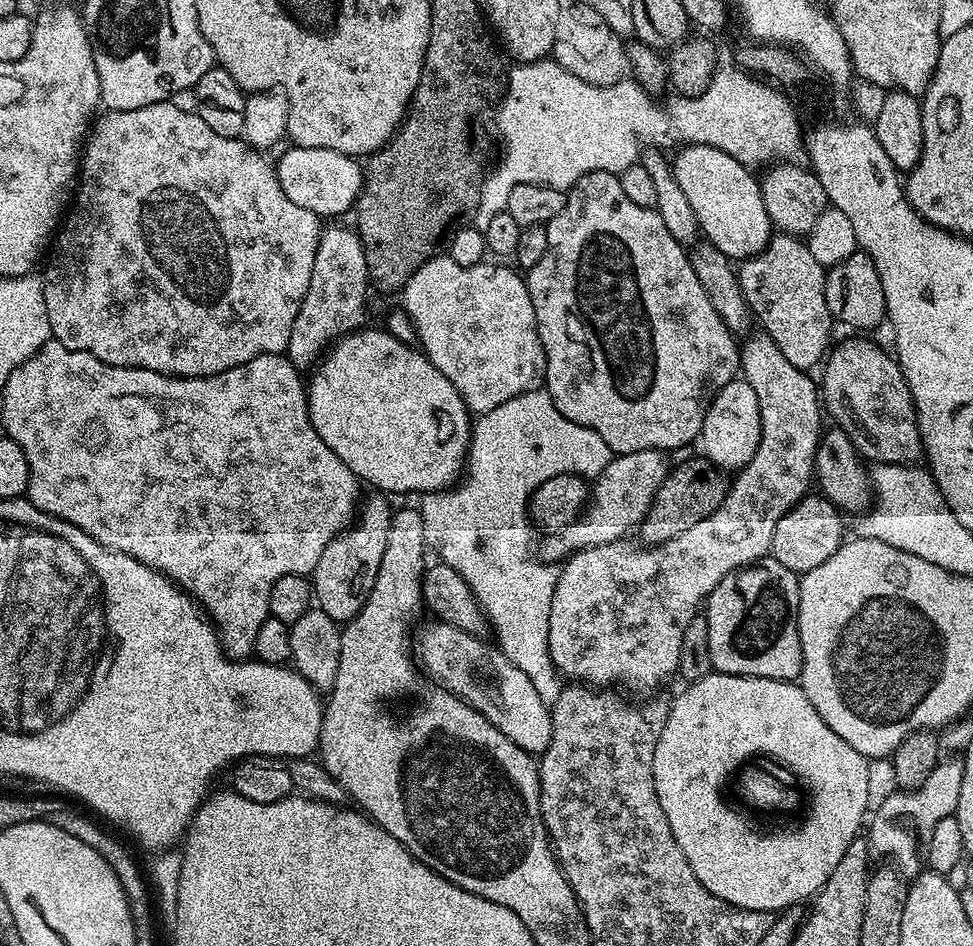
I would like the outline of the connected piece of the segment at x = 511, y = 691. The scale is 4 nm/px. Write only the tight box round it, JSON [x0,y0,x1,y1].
[418,622,552,754]

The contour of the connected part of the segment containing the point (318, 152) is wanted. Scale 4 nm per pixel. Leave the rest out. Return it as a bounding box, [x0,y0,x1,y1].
[274,146,364,218]

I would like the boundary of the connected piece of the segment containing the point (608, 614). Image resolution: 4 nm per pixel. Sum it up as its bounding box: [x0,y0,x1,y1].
[548,330,822,698]

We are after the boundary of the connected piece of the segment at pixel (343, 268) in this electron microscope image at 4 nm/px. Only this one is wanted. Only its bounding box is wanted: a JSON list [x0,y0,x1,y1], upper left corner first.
[286,227,370,369]

